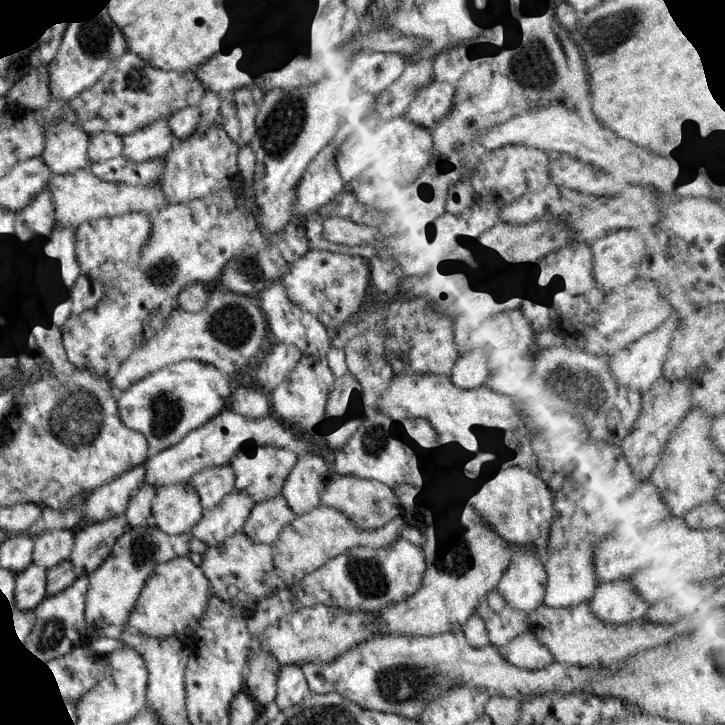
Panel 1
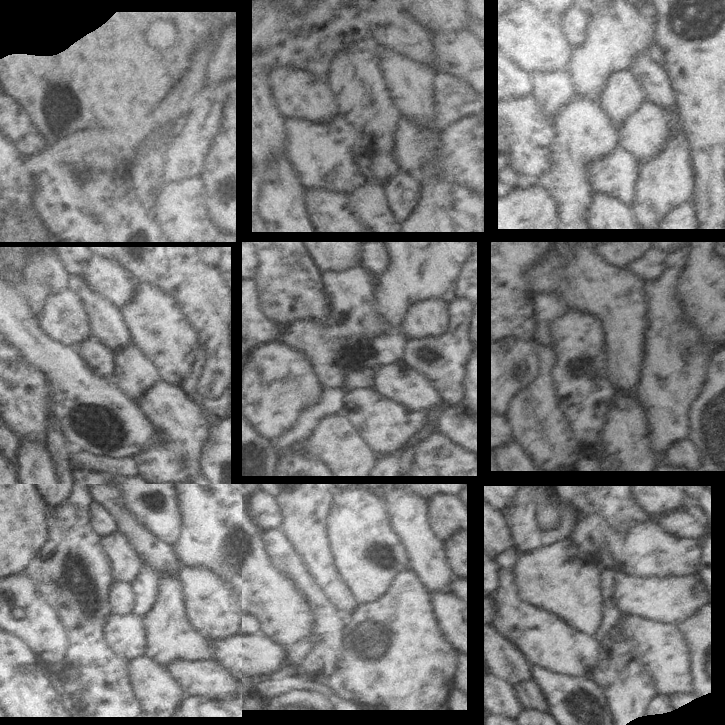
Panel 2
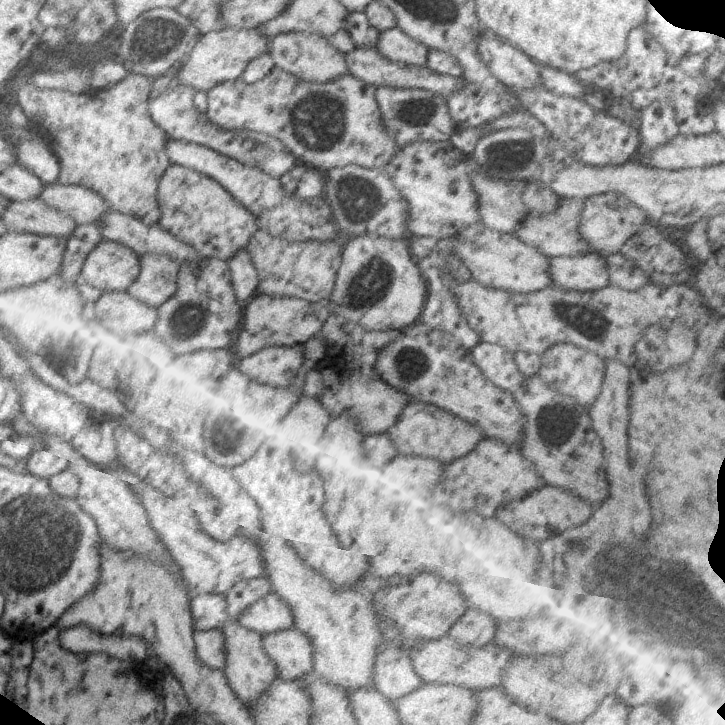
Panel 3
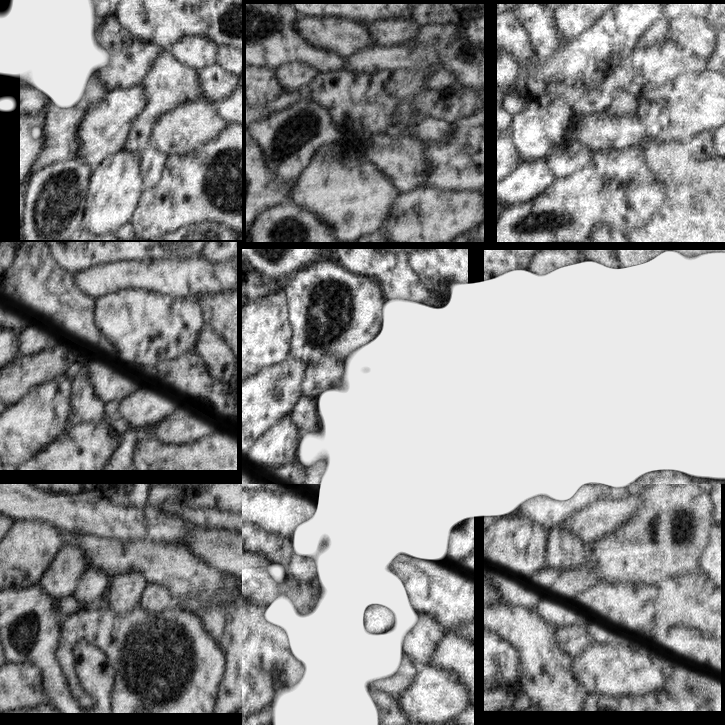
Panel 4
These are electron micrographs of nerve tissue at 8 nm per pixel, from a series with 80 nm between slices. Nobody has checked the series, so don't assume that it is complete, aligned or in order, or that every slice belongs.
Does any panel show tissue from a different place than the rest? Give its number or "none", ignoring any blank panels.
none

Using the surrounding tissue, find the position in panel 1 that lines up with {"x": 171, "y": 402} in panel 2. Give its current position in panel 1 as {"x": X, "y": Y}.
{"x": 316, "y": 193}

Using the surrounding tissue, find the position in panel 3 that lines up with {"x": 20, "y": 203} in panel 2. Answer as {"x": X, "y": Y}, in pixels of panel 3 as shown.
{"x": 713, "y": 285}

